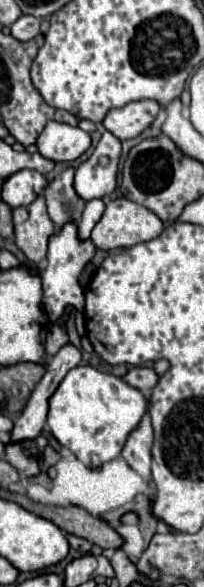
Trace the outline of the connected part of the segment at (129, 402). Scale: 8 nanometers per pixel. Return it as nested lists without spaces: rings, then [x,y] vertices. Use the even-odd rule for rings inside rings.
[[[75,366],[53,394],[53,400],[49,400],[47,426],[57,442],[77,460],[81,460],[87,468],[99,468],[119,458],[129,432],[139,426],[147,412],[149,398],[141,390],[91,366]]]

